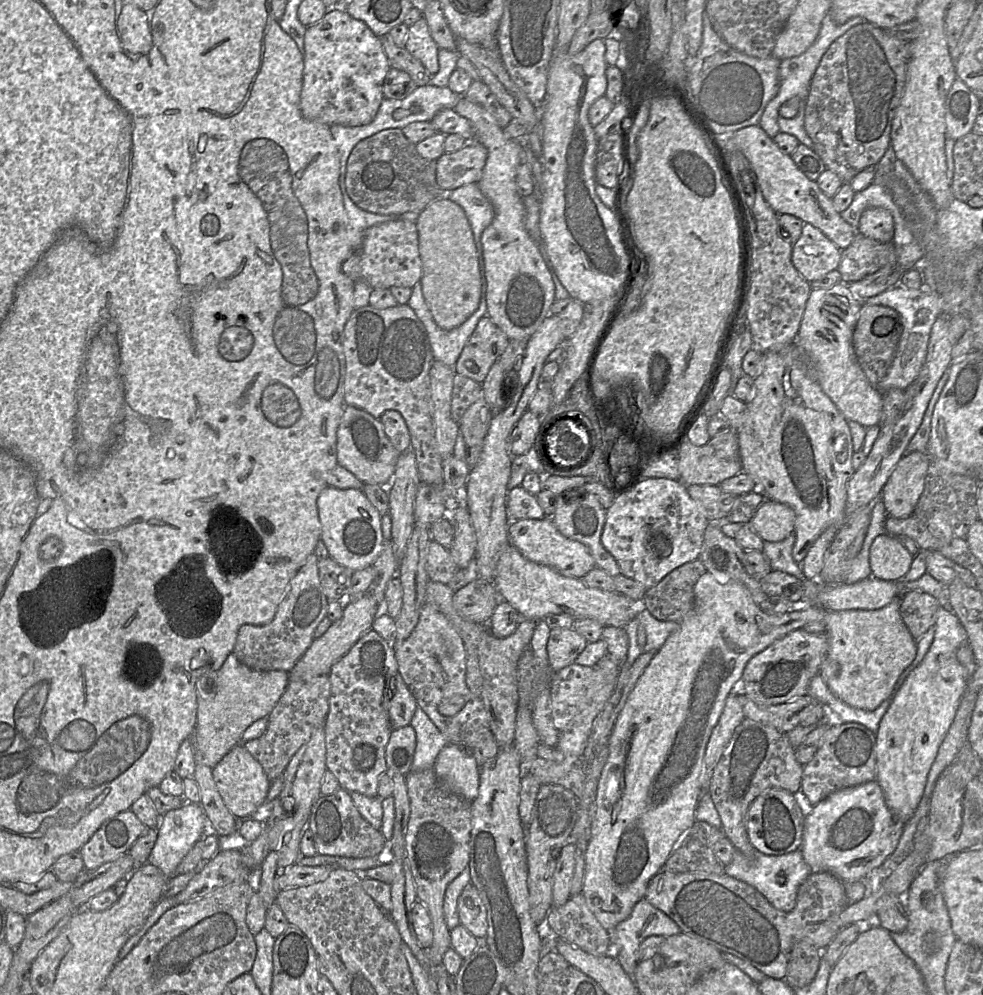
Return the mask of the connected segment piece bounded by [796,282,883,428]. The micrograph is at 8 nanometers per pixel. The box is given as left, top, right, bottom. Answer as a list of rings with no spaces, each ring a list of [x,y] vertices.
[[[843,282],[831,288],[812,288],[796,343],[810,360],[815,370],[815,378],[822,390],[847,421],[852,420],[869,428],[879,424],[883,398],[880,391],[867,379],[853,347],[854,329],[862,305],[862,300],[857,298]]]

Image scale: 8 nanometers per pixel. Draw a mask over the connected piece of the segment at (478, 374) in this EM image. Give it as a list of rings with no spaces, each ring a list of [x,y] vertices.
[[[485,314],[463,347],[454,367],[455,373],[482,384],[491,366],[507,348],[509,340]]]

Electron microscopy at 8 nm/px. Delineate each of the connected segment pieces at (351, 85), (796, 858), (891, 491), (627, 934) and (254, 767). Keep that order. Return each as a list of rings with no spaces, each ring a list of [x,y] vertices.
[[[332,7],[328,9],[323,18],[318,22],[308,26],[304,36],[304,52],[303,52],[303,83],[300,94],[299,109],[304,119],[316,121],[328,126],[339,124],[345,127],[355,127],[367,125],[375,118],[380,107],[383,95],[383,83],[387,72],[390,69],[388,58],[383,50],[382,42],[370,28],[362,21],[353,18],[344,7]]]
[[[736,849],[732,861],[725,865],[724,872],[754,887],[774,908],[783,912],[793,910],[800,885],[812,873],[800,849],[780,856],[765,855],[759,851],[747,856]]]
[[[911,452],[899,460],[880,495],[888,516],[906,518],[914,513],[929,465],[927,452]]]
[[[641,899],[627,919],[609,932],[609,953],[619,962],[623,970],[633,977],[638,964],[637,952],[640,944],[651,936],[670,937],[682,933],[680,927],[665,913]]]
[[[242,743],[233,747],[223,759],[212,768],[213,779],[226,807],[238,820],[258,817],[265,812],[265,803],[271,781],[260,763],[247,751]]]

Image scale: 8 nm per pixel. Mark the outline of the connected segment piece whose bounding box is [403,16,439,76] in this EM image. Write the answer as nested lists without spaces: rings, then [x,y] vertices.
[[[423,16],[408,27],[403,47],[422,63],[431,76],[438,72],[439,48],[433,40]]]

